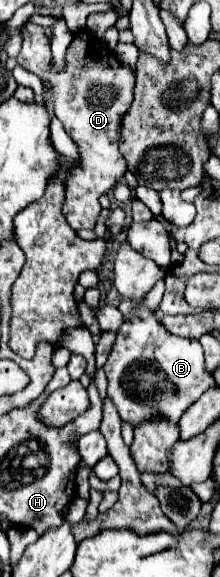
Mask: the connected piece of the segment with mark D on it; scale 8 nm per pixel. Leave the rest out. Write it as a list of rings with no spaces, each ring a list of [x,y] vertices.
[[[23,26],[23,48],[17,62],[29,72],[37,74],[43,82],[43,98],[51,92],[55,116],[63,122],[65,132],[79,148],[81,162],[75,166],[67,180],[67,196],[63,202],[63,216],[67,224],[77,232],[81,228],[93,230],[101,212],[99,196],[115,188],[119,178],[127,172],[127,162],[119,152],[119,128],[121,116],[131,108],[135,72],[131,66],[117,60],[111,50],[99,50],[99,40],[87,32],[75,34],[67,48],[65,68],[57,70],[51,62],[51,48],[47,48],[47,36],[41,26]]]

